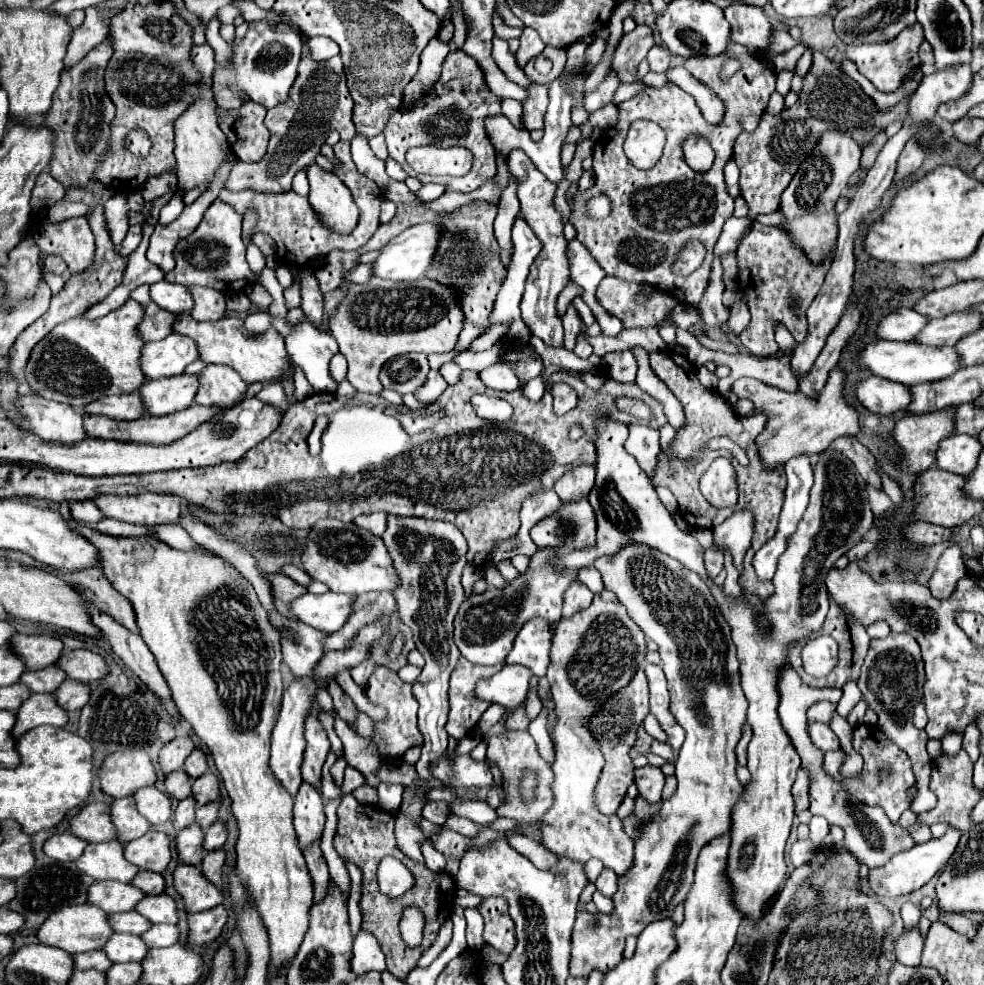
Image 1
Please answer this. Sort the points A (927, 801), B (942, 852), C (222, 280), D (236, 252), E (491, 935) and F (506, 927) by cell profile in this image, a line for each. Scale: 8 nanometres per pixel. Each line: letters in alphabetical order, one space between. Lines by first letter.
A
B
C D
E F

